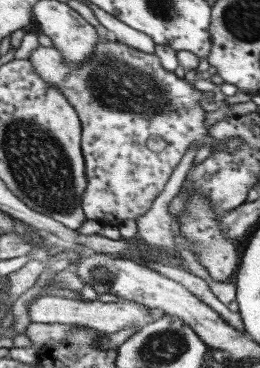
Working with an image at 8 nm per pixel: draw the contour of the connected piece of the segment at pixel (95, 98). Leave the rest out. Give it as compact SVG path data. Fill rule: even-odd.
M117 39L113 42L98 42L94 48L93 56L81 64L79 68L77 66L69 66L65 64L61 52L57 52L58 48L55 47L43 47L42 45L37 47L34 51L31 51L30 57L27 59L33 66L33 72L37 72L46 83L55 85L61 89L61 92L67 97L67 100L71 103L71 106L77 111L80 121L82 122L82 139L81 148L82 155L85 159L85 172L87 174L88 186L84 188L82 194L81 207L84 210L85 216L89 220L99 220L103 225L119 226L123 224L125 220L138 219L143 216L146 212L149 212L153 201L157 199L163 189L166 187L167 181L170 179L173 171L176 170L181 159L186 156L186 152L189 146L197 146L197 150L202 144L210 144L211 151L215 149L216 144L214 138L209 132L209 127L205 125L205 109L201 108L201 100L203 98L210 98L213 96L212 93L205 93L193 86L193 82L190 83L186 79L179 78L173 72L167 72L161 66L160 59L156 54L147 54L147 52L141 52L132 46L123 44Z

